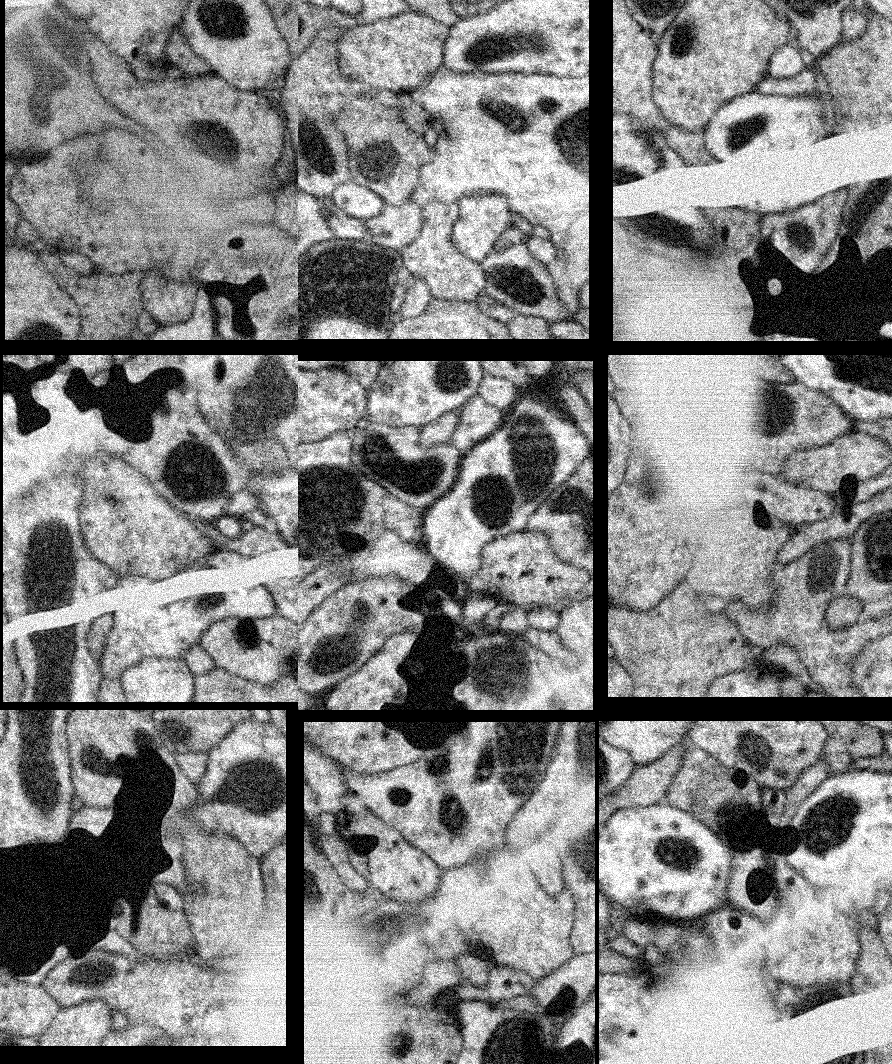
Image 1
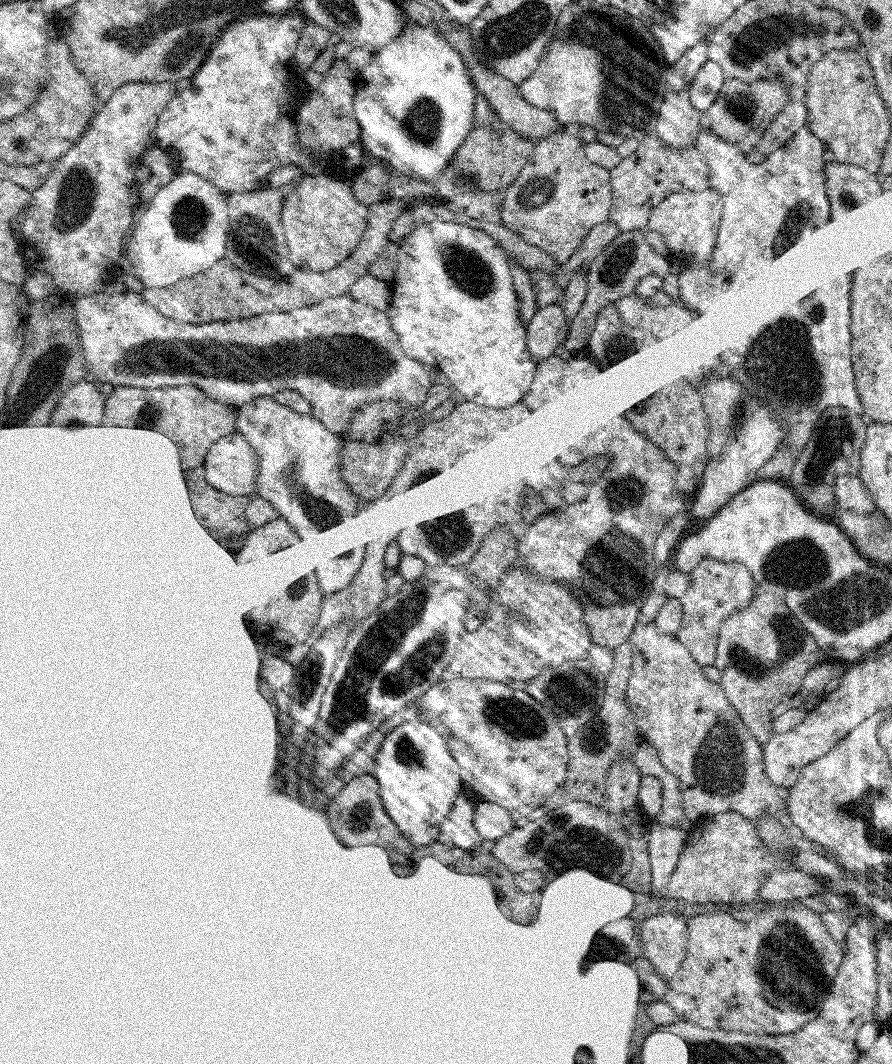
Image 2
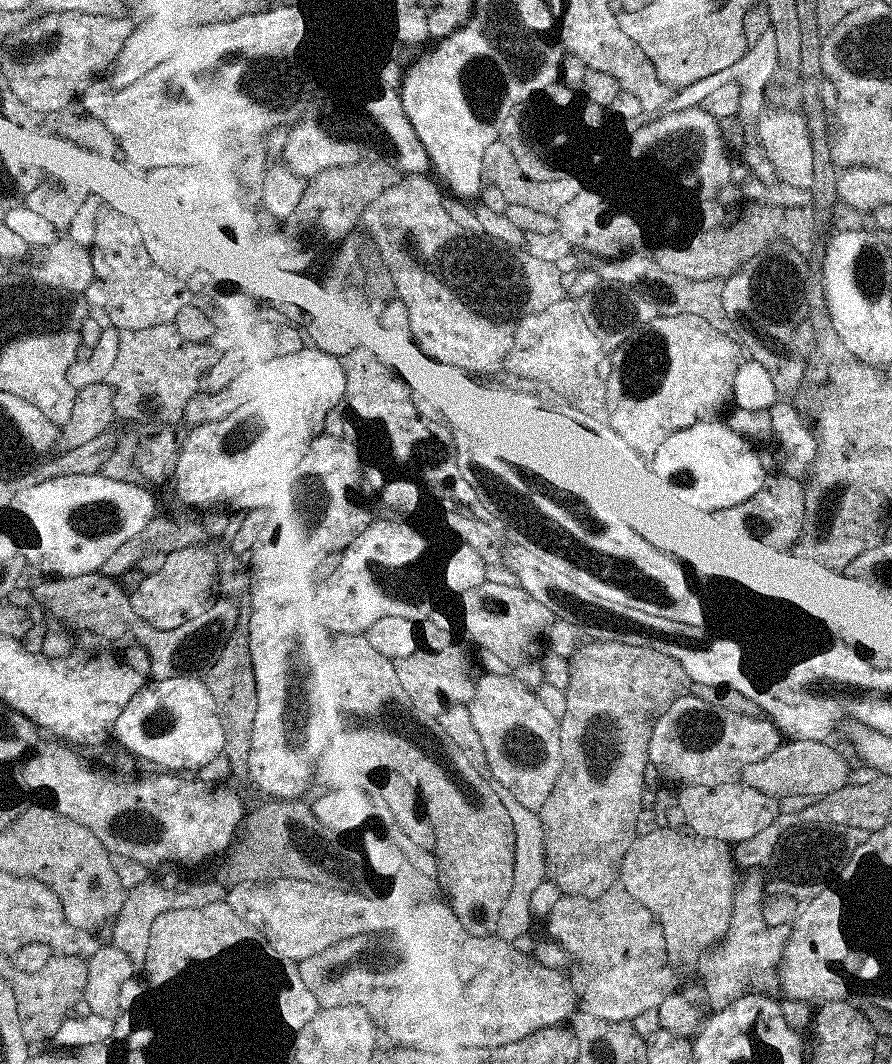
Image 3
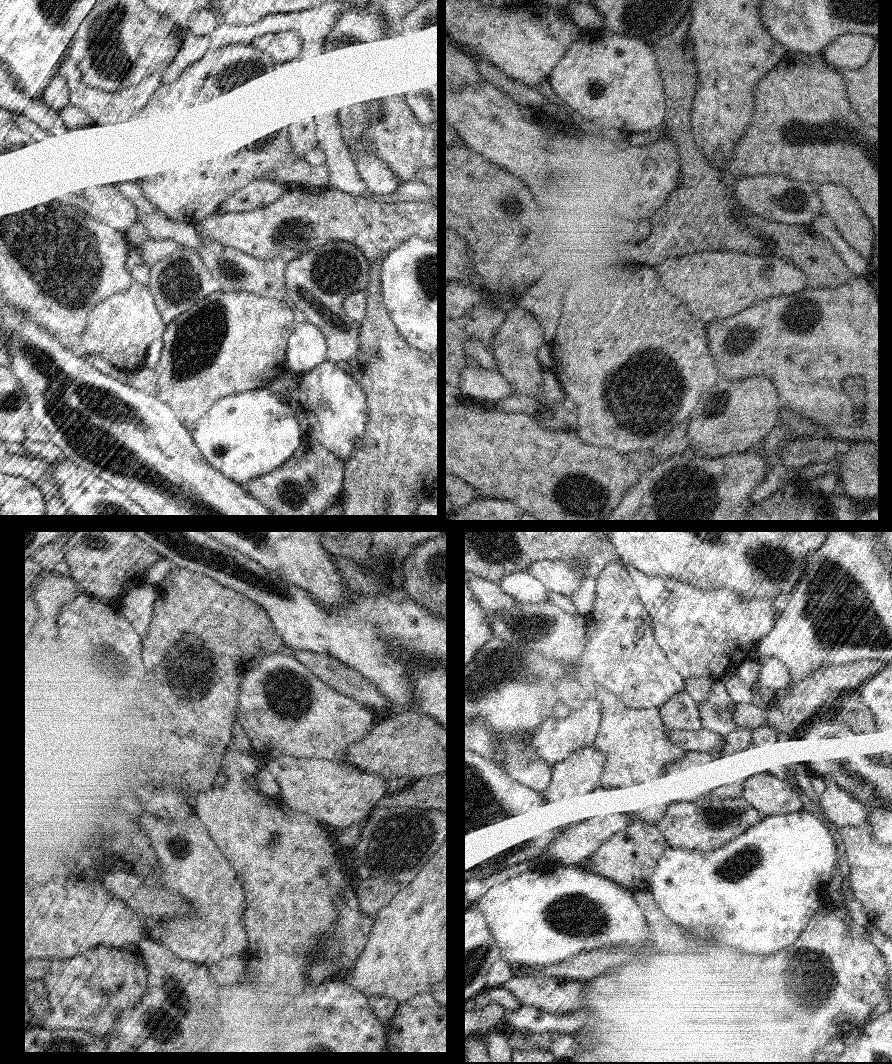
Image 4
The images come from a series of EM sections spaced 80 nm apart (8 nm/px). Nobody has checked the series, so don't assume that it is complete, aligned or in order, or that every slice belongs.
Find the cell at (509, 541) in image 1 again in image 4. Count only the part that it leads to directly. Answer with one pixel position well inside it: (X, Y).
(109, 111)

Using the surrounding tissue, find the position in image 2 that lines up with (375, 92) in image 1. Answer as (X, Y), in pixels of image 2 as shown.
(808, 97)

